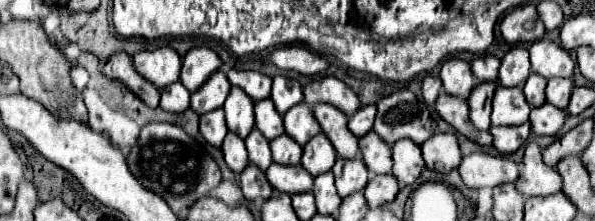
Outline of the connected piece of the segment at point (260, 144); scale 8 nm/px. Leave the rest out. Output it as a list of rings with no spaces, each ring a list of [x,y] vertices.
[[[253,129],[249,133],[249,137],[245,139],[247,151],[249,151],[249,161],[253,161],[259,169],[267,169],[273,159],[271,159],[271,149],[269,149],[269,141],[263,137],[263,133],[259,129]]]

